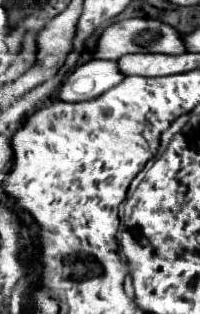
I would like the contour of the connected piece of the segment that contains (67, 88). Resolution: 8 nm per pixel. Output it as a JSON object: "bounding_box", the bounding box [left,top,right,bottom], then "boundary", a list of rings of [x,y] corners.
{"bounding_box":[58,59,124,103],"boundary":[[[92,59],[84,65],[78,65],[68,75],[62,89],[58,91],[58,99],[68,103],[90,101],[106,93],[108,89],[120,85],[122,81],[124,81],[124,73],[120,71],[118,61]]]}

